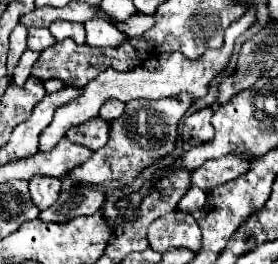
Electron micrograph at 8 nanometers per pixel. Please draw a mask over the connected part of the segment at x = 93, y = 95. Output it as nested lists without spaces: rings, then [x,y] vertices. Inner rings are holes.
[[[227,36],[225,44],[217,50],[209,48],[209,52],[205,52],[201,58],[197,60],[189,60],[180,52],[169,52],[158,54],[156,57],[145,60],[141,66],[127,70],[127,72],[117,72],[113,68],[107,68],[105,72],[101,72],[101,76],[93,78],[85,88],[81,88],[81,94],[77,98],[71,100],[71,104],[63,104],[63,108],[57,108],[53,122],[41,132],[39,136],[39,150],[41,152],[49,152],[49,148],[57,146],[57,142],[65,136],[65,132],[71,126],[77,126],[93,116],[99,114],[99,108],[103,106],[103,102],[107,98],[117,98],[123,102],[135,100],[135,98],[147,98],[147,100],[161,100],[161,98],[171,98],[171,96],[179,96],[183,92],[191,94],[193,98],[201,98],[207,94],[207,86],[211,82],[213,76],[217,76],[229,62],[231,58],[231,50],[233,50],[233,38]]]

